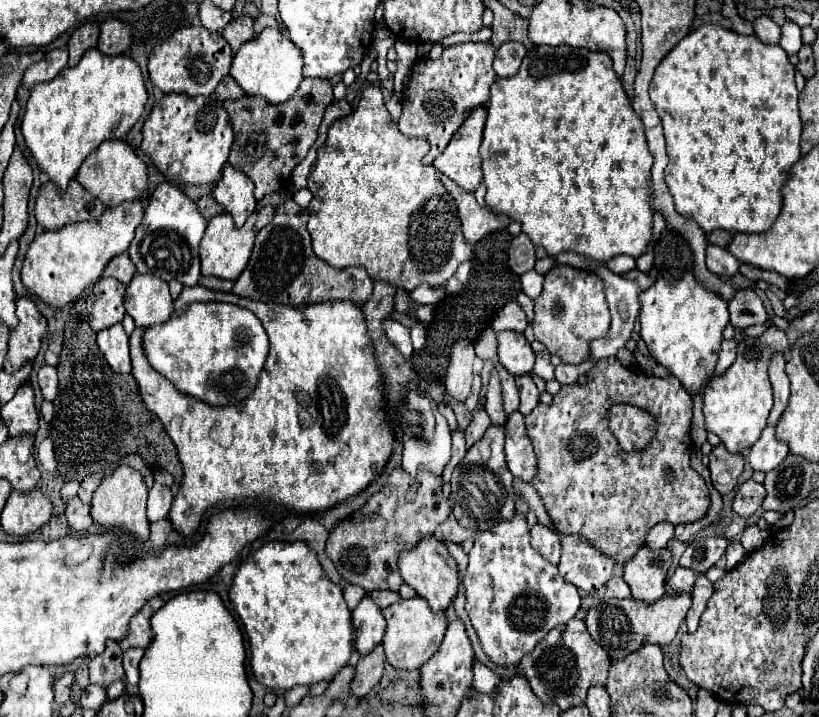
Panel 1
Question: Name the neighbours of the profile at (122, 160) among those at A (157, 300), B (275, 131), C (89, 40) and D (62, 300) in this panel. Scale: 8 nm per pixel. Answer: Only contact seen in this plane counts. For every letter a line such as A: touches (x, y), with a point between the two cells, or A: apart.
A: apart
B: apart
C: apart
D: touches (124, 202)

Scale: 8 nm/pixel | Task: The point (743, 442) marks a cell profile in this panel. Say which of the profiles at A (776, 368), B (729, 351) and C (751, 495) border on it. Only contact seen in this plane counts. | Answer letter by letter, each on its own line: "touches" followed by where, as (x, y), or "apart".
A: touches (771, 383)
B: touches (729, 367)
C: apart

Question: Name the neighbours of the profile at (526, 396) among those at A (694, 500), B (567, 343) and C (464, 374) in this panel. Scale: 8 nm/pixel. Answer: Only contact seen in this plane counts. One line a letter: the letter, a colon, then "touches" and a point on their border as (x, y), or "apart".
A: touches (533, 409)
B: apart
C: apart

